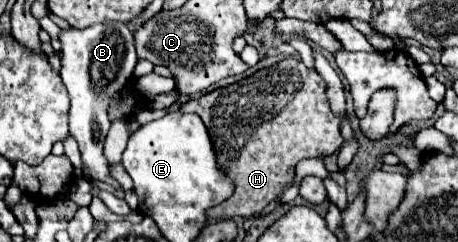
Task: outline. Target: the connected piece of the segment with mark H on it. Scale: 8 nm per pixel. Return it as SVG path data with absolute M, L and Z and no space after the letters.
M295 61L291 67L273 65L261 69L239 83L215 89L199 97L191 97L187 103L181 105L183 113L197 113L203 119L211 135L219 167L223 167L223 171L237 185L235 193L227 201L223 201L223 205L217 205L207 211L209 219L221 221L231 217L257 217L293 181L295 167L301 159L329 157L339 151L343 143L343 135L341 135L343 119L331 111L325 91L327 91L327 83L323 81L323 77L315 69L305 67L303 61Z

